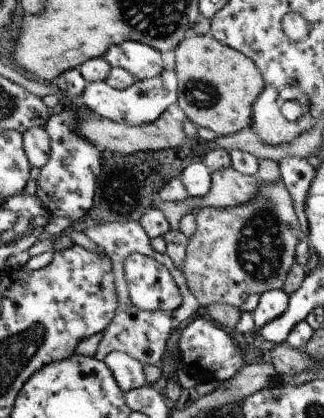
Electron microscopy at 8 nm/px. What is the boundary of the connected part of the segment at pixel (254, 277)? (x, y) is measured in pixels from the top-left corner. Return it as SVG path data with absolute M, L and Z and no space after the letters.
M281 177L273 183L261 182L259 193L245 205L237 207L201 207L193 213L197 231L188 237L183 275L189 291L201 307L213 303L228 303L241 309L250 295L281 290L287 274L295 262L297 244L306 239L293 207L293 199Z

